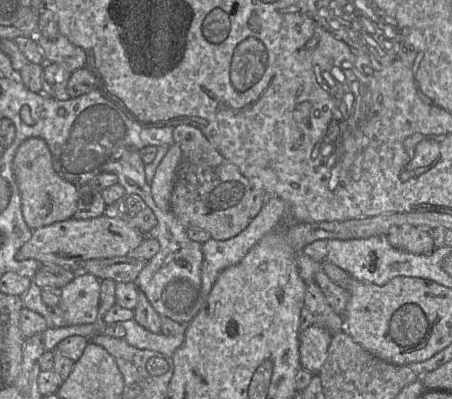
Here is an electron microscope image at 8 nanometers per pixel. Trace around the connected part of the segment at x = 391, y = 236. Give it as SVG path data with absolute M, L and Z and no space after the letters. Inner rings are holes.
M411 225L391 227L386 238L393 247L413 254L430 254L435 249L430 231Z

